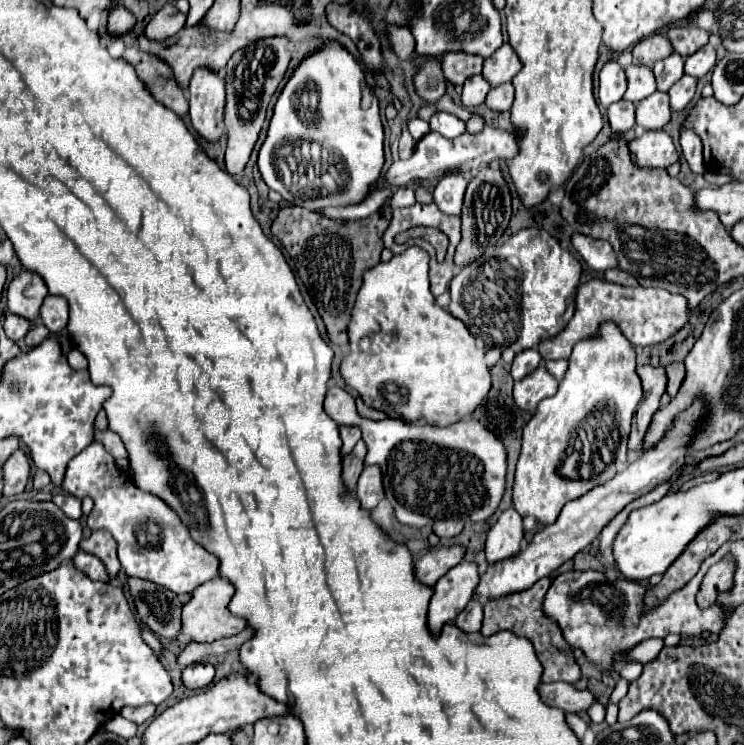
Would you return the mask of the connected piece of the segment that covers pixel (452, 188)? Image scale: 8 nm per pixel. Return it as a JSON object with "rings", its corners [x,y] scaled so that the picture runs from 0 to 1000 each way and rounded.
{"rings":[[[616,231],[597,236],[583,252],[583,274],[599,287],[618,287],[626,250],[629,250],[626,239]]]}

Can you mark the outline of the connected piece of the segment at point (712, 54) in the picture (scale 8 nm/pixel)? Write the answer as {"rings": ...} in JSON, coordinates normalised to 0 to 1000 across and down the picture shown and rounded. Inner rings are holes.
{"rings":[[[949,59],[922,81],[922,99],[944,105],[960,91],[960,86],[962,86],[962,67],[957,59]]]}

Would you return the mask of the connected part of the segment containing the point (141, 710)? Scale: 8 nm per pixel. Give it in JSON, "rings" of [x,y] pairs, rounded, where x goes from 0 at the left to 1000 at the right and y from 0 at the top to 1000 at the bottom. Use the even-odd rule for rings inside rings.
{"rings":[[[196,945],[196,948],[185,948],[185,950],[172,948],[172,950],[164,950],[161,958],[167,964],[183,969],[183,972],[194,972],[194,969],[199,969],[210,958],[210,948],[207,945]]]}

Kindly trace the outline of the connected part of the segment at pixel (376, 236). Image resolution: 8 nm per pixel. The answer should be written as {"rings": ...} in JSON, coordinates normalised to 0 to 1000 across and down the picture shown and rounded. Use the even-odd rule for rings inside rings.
{"rings":[[[522,268],[511,282],[487,295],[446,295],[403,277],[384,277],[376,279],[366,298],[366,314],[392,344],[401,370],[438,435],[441,454],[452,464],[468,464],[470,459],[465,440],[470,435],[473,413],[487,384],[487,370],[511,352],[511,338],[516,333],[513,314],[524,295],[527,279]]]}

